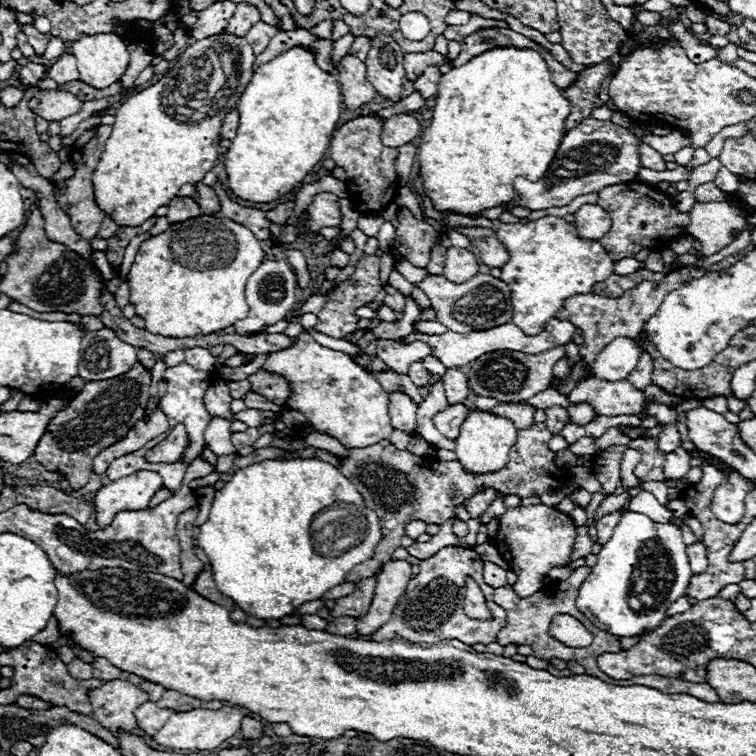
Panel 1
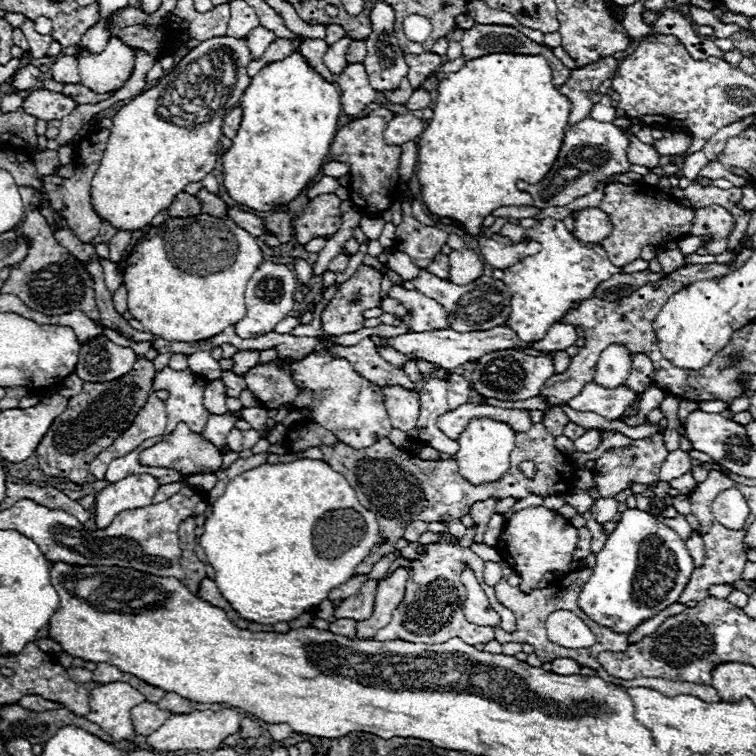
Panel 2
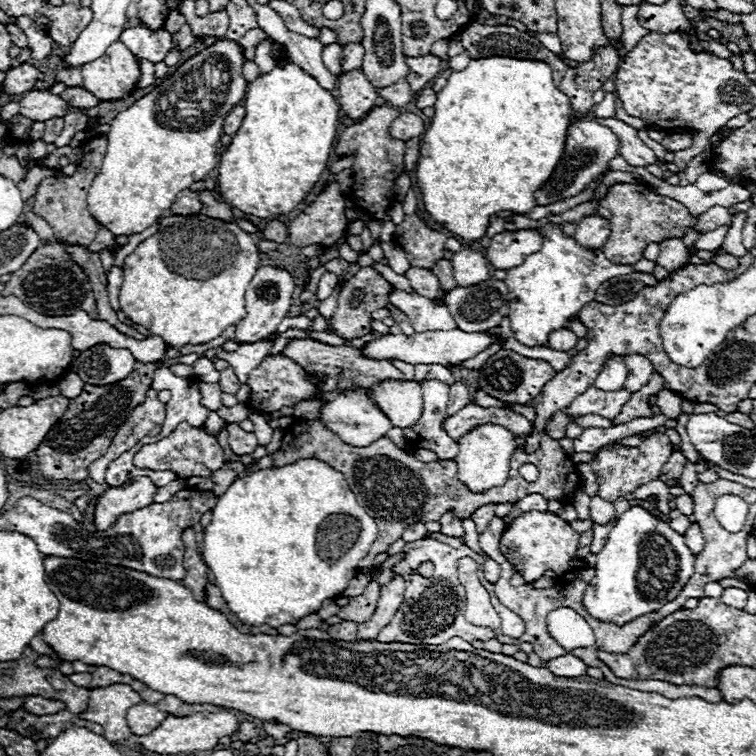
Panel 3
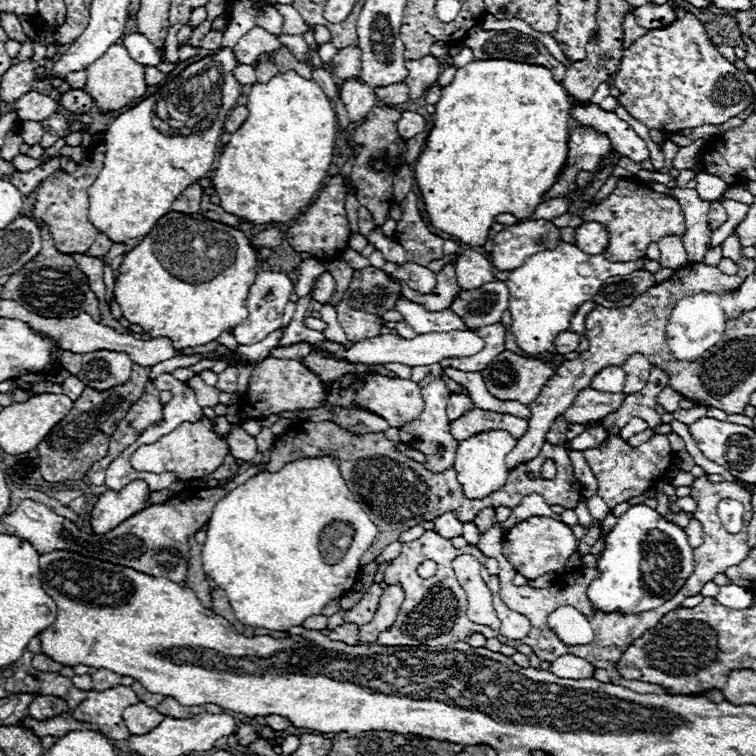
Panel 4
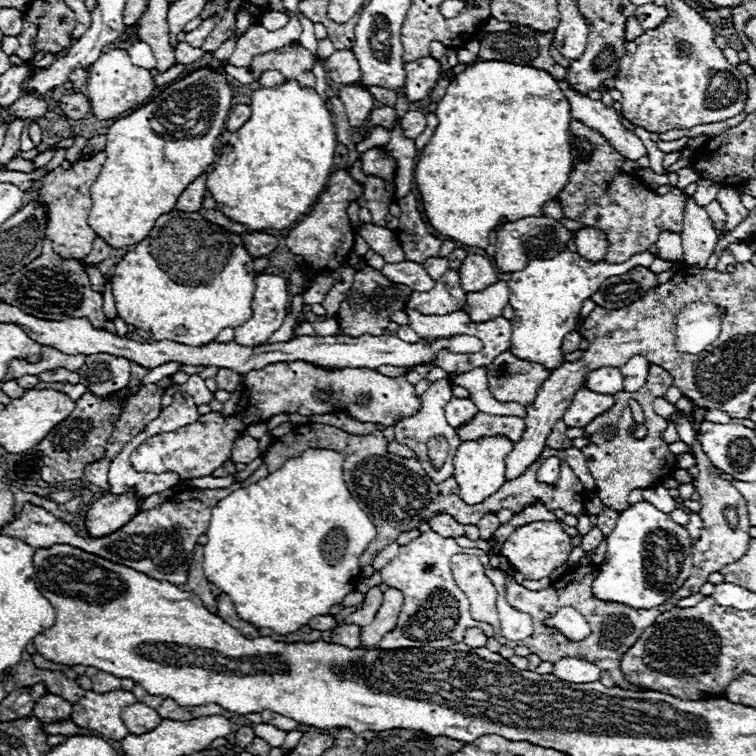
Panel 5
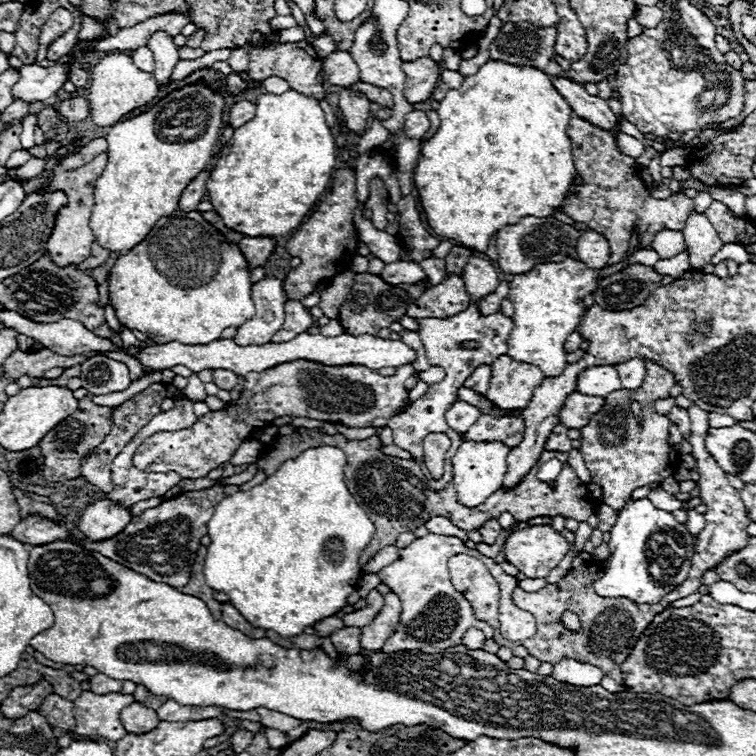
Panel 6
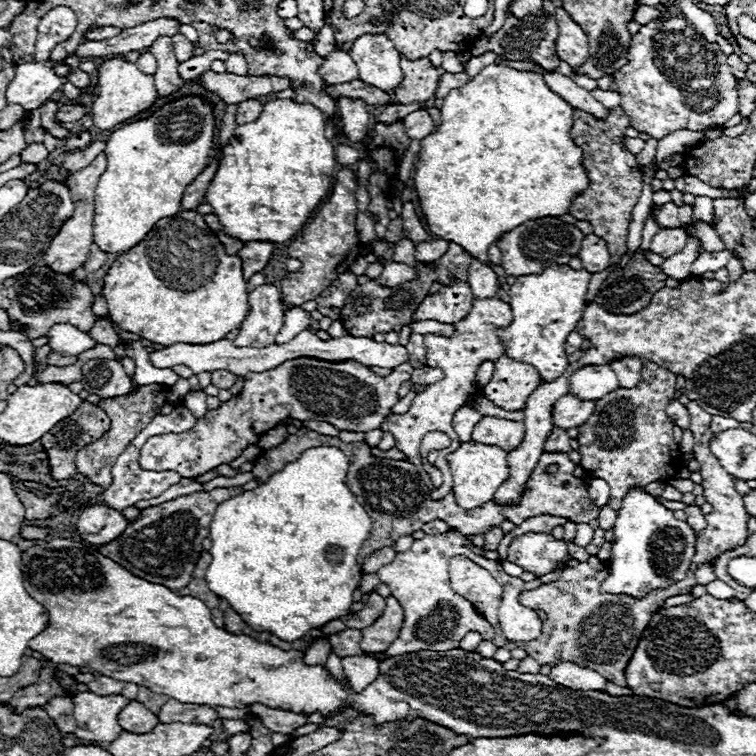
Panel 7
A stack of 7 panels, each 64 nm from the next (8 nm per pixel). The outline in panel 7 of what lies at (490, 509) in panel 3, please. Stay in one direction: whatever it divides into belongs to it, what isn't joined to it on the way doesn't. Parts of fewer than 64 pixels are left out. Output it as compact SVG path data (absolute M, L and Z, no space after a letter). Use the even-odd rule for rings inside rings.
M494 526L484 534L484 550L498 550L498 544L502 538L504 538L504 532L498 526Z

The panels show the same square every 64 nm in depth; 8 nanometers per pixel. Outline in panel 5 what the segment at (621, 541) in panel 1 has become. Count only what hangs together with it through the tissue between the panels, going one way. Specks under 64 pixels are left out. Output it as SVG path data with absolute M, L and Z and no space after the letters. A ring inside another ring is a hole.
M642 500L622 510L606 542L606 560L600 564L600 574L592 584L592 594L600 600L622 602L634 608L654 608L664 604L692 572L692 538L688 530L650 502Z

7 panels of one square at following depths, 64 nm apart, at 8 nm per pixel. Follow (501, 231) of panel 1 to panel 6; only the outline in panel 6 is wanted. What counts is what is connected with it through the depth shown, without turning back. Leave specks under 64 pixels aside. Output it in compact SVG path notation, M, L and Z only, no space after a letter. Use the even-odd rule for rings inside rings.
M638 250L630 258L630 262L642 262L642 264L648 264L648 266L654 266L658 260L660 260L660 256L654 250ZM572 258L564 262L538 264L532 272L516 274L508 298L514 304L514 328L508 336L508 356L538 366L544 376L558 376L566 368L564 342L576 330L584 314L584 298L598 288L598 270Z

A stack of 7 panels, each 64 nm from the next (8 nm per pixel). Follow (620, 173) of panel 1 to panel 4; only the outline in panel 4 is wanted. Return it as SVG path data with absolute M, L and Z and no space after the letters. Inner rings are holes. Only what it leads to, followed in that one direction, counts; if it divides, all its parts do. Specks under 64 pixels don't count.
M582 124L572 128L570 130L570 138L568 138L568 160L566 160L566 166L564 166L558 182L544 196L544 200L562 198L564 192L570 192L574 188L576 172L598 168L600 158L606 152L610 152L610 150L612 150L610 140L604 134L596 132L594 128L586 128Z

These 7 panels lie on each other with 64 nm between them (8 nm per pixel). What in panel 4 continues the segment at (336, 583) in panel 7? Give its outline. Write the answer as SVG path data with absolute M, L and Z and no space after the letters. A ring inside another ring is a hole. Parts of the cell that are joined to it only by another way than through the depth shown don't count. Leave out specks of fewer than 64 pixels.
M332 456L300 458L278 472L262 472L250 478L216 504L206 526L202 566L228 594L240 622L286 632L292 626L300 626L306 618L322 614L330 600L340 600L356 584L358 560L378 536L378 528L354 500L338 466L340 460Z

